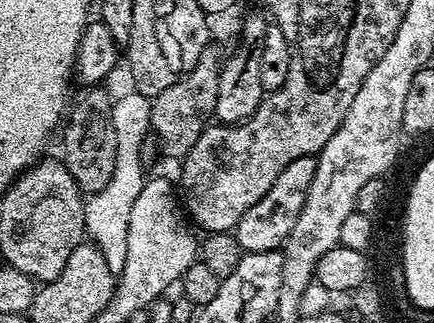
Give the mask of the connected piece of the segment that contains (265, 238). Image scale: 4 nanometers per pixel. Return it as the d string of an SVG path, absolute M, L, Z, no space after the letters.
M303 157L294 159L274 179L274 184L270 186L270 191L238 219L234 230L237 242L244 253L257 253L258 251L274 251L283 246L284 241L294 231L294 223L298 223L298 215L302 215L302 207L306 203L306 195L310 191L310 183L314 183L314 171L316 170L316 157Z

